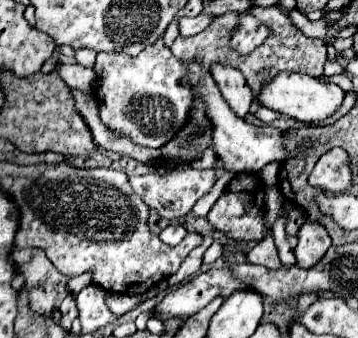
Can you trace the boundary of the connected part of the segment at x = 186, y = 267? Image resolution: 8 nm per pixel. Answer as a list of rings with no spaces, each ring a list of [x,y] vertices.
[[[205,236],[203,248],[195,248],[187,256],[179,270],[169,278],[169,286],[177,286],[177,284],[181,284],[183,280],[187,280],[187,278],[197,274],[197,270],[199,270],[201,264],[203,264],[203,252],[211,246],[211,242],[213,242],[213,238],[211,238],[211,236]]]

